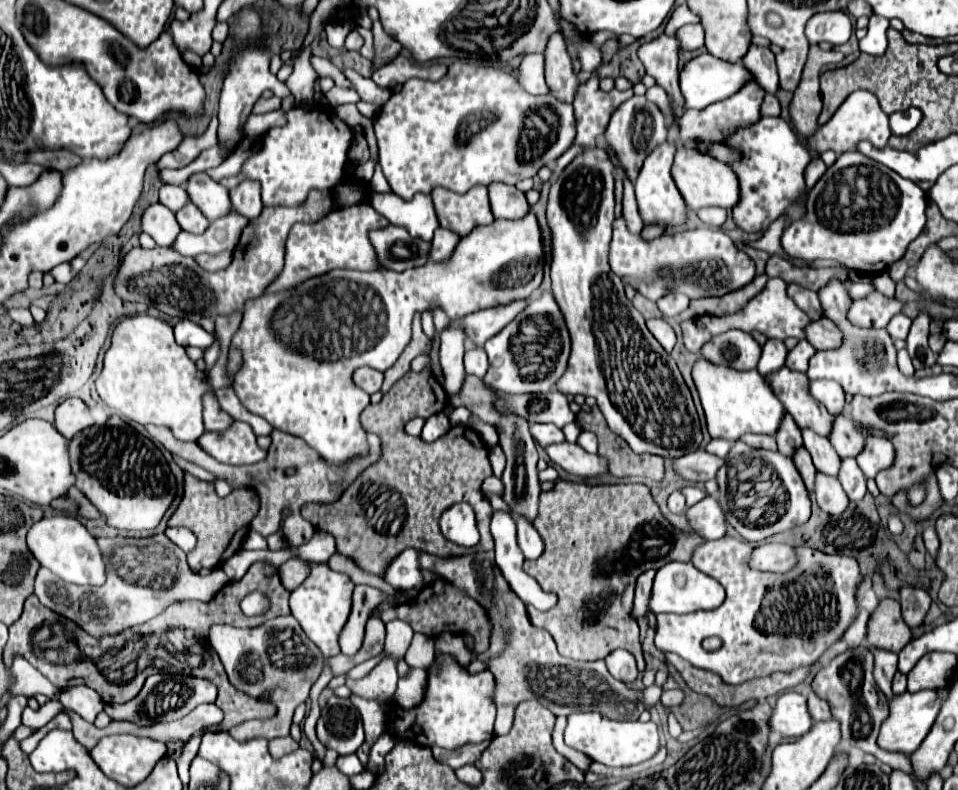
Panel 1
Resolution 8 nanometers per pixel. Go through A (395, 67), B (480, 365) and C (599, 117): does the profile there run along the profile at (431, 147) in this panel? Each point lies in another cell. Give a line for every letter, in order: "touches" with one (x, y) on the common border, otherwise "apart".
A: touches (427, 79)
B: apart
C: touches (574, 123)

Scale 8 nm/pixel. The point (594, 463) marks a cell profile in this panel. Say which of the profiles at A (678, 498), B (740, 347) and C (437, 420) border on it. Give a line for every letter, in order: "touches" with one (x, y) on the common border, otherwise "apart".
A: apart
B: apart
C: apart

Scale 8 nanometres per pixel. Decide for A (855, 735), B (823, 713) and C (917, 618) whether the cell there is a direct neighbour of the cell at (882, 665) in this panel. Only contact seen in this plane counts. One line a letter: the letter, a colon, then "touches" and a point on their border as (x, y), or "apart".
A: touches (875, 678)
B: apart
C: apart

